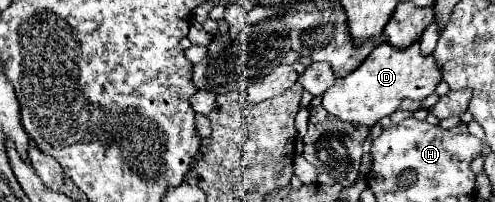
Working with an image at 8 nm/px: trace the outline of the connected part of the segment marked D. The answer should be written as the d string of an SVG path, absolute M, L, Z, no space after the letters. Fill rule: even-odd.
M381 43L351 75L335 79L335 85L323 95L323 107L353 127L373 127L379 119L397 111L403 99L425 99L431 95L439 81L441 75L439 67L435 67L435 59L423 57L419 43L403 51Z

